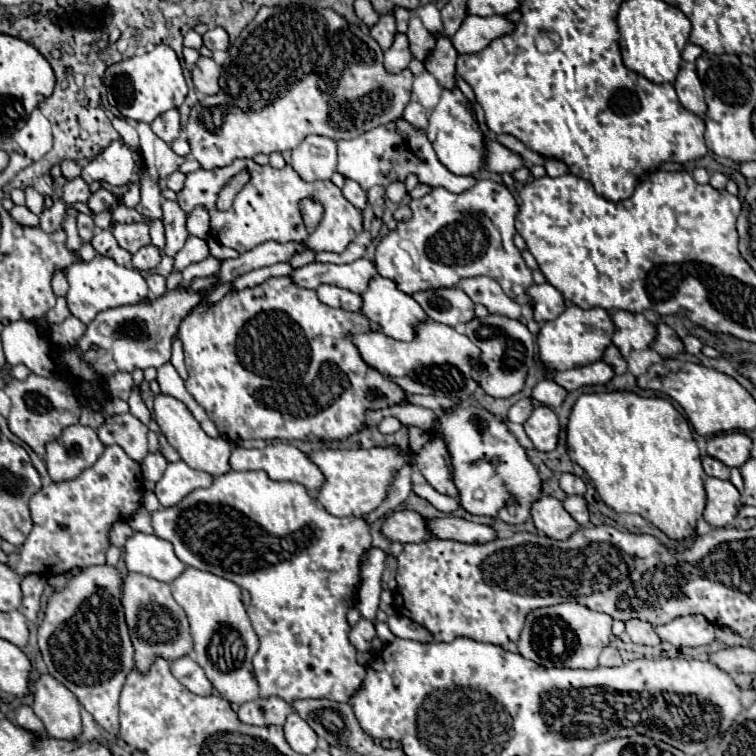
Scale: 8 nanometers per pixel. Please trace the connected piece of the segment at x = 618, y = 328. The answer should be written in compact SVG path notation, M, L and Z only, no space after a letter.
M614 311L614 345L620 349L624 357L630 355L632 349L644 351L650 349L654 341L654 325L650 325L644 315L640 313L628 313L628 311Z

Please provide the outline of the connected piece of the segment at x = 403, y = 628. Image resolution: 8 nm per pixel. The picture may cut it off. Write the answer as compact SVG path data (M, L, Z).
M398 615L390 617L388 627L400 639L414 639L414 641L420 641L420 643L432 643L434 641L432 633L426 627L414 623L414 621L406 619L406 617L398 617Z

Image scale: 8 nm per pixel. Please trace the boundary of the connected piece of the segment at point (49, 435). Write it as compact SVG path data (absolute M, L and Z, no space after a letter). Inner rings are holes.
M32 373L24 381L10 379L6 383L4 391L12 399L12 411L8 415L10 431L16 437L20 437L28 447L32 447L32 451L38 453L40 457L44 457L44 445L48 441L58 439L64 427L78 423L78 417L80 417L80 411L82 411L82 403L76 401L72 389L62 379L38 377L38 375Z

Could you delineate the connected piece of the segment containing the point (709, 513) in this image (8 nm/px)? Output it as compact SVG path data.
M704 477L704 487L708 495L704 519L712 527L730 525L738 513L738 507L742 505L738 489L730 481L722 481L716 477Z

